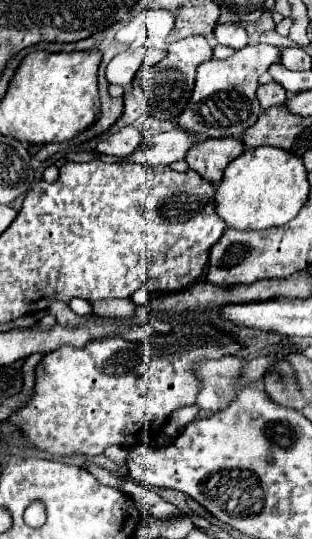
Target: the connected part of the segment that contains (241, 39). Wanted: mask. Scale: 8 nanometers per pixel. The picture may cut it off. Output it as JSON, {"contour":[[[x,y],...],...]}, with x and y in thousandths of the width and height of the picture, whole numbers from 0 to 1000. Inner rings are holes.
{"contour":[[[731,41],[731,45],[699,45],[692,56],[686,56],[686,67],[705,82],[718,85],[737,85],[750,93],[769,93],[795,82],[795,59],[782,48],[769,45],[750,45],[750,41]]]}

